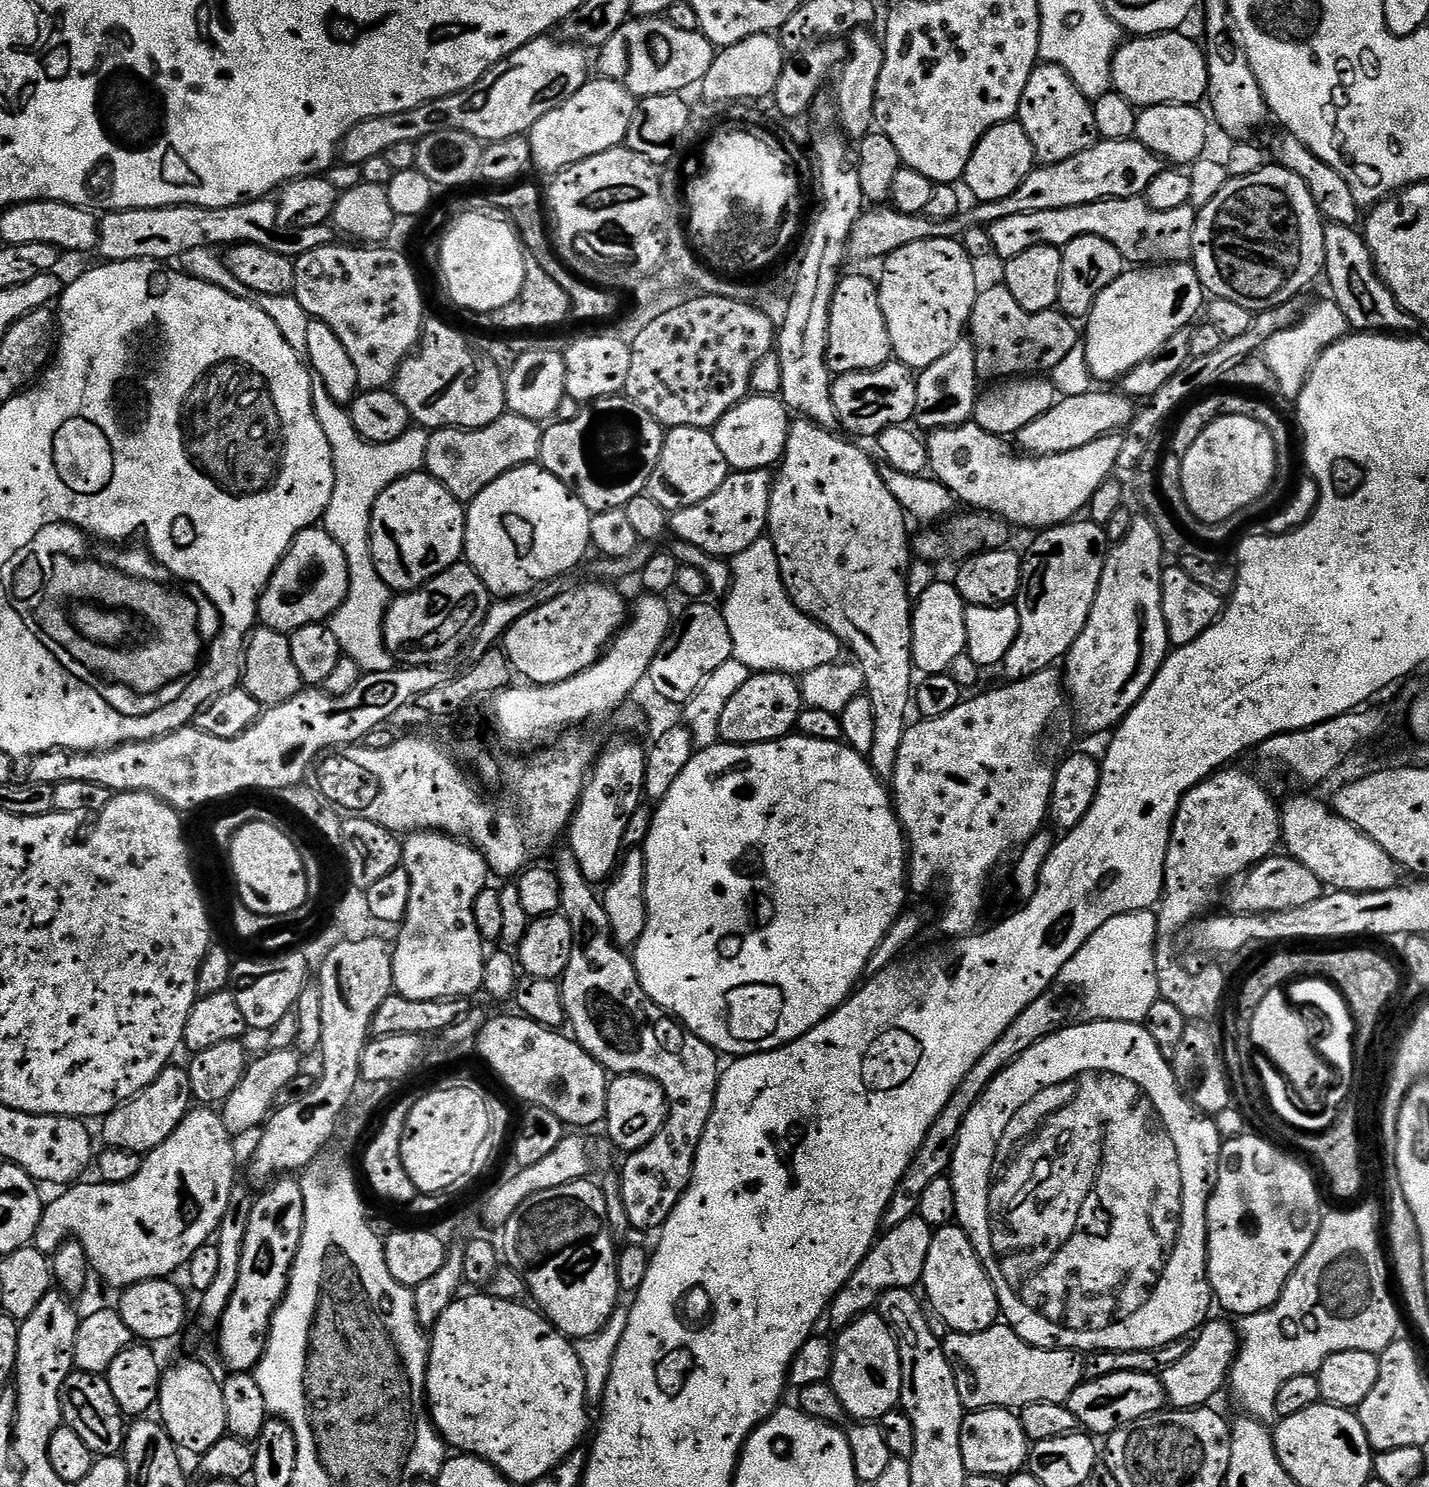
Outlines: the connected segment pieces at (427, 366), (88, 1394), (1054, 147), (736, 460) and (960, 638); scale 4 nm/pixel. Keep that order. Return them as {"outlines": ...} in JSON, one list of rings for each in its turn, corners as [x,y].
{"outlines":[[[[432,318],[425,319],[424,331],[420,337],[420,343],[415,352],[408,356],[400,364],[400,369],[396,371],[396,379],[394,381],[394,391],[398,398],[402,398],[402,402],[406,406],[406,410],[410,410],[413,421],[417,425],[423,426],[428,430],[435,430],[438,428],[467,428],[469,430],[474,428],[484,428],[490,422],[494,422],[498,417],[505,415],[506,412],[506,390],[504,389],[504,381],[506,379],[505,373],[501,372],[500,367],[494,362],[490,362],[488,357],[476,352],[468,345],[468,340],[456,328],[451,328],[448,324],[443,324],[440,320],[432,320]]],[[[72,1371],[62,1386],[60,1395],[64,1424],[90,1446],[97,1456],[117,1455],[124,1447],[126,1435],[126,1417],[118,1406],[114,1394],[110,1391],[107,1375],[98,1372]]],[[[1037,63],[1035,70],[1030,74],[1030,82],[1026,82],[1026,90],[1022,90],[1018,122],[1026,130],[1026,134],[1032,143],[1032,149],[1036,160],[1040,164],[1057,164],[1066,158],[1074,158],[1082,150],[1086,150],[1091,144],[1096,143],[1098,133],[1094,122],[1093,101],[1078,90],[1078,86],[1056,64]]],[[[752,394],[729,410],[711,429],[711,434],[718,442],[718,450],[722,450],[722,458],[726,458],[729,469],[753,472],[759,468],[771,469],[784,459],[789,427],[790,412],[783,399]]],[[[937,579],[926,590],[926,594],[915,597],[912,609],[912,663],[917,673],[933,676],[939,672],[947,673],[954,658],[966,652],[966,614],[965,602],[958,594],[955,583]]]]}

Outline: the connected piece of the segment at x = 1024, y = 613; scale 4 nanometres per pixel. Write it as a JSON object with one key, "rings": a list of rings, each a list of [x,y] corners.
{"rings":[[[1076,518],[1067,524],[1043,529],[1037,536],[1040,537],[1029,546],[1028,553],[1025,551],[1022,556],[1024,569],[1020,579],[1020,594],[1014,601],[1020,615],[1018,638],[1014,638],[1014,646],[1010,646],[1002,665],[1002,671],[1008,675],[1005,677],[1009,681],[1030,678],[1030,674],[1038,674],[1038,670],[1053,667],[1067,657],[1090,618],[1090,610],[1094,606],[1102,578],[1104,559],[1110,551],[1105,525],[1096,524],[1090,518]]]}

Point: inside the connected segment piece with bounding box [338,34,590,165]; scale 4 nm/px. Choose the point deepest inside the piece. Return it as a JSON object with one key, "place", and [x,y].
{"place":[525,86]}

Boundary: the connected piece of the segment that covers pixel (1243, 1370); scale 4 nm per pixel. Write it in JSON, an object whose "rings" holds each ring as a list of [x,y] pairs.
{"rings":[[[1364,1204],[1361,1208],[1352,1208],[1349,1212],[1332,1212],[1323,1217],[1320,1222],[1320,1229],[1314,1238],[1314,1242],[1310,1246],[1310,1250],[1306,1254],[1306,1258],[1302,1258],[1302,1262],[1294,1270],[1294,1274],[1286,1282],[1286,1286],[1282,1290],[1279,1302],[1273,1308],[1267,1308],[1264,1312],[1259,1312],[1253,1316],[1243,1317],[1238,1324],[1238,1335],[1240,1337],[1240,1351],[1236,1353],[1236,1361],[1232,1363],[1230,1373],[1230,1392],[1236,1395],[1238,1403],[1244,1407],[1243,1411],[1251,1416],[1253,1420],[1260,1420],[1263,1424],[1272,1426],[1277,1423],[1276,1407],[1274,1406],[1274,1398],[1278,1398],[1278,1390],[1282,1390],[1282,1382],[1286,1382],[1290,1378],[1298,1378],[1302,1374],[1317,1375],[1322,1366],[1322,1362],[1326,1358],[1330,1358],[1330,1354],[1338,1354],[1342,1350],[1362,1350],[1363,1352],[1375,1352],[1377,1354],[1384,1352],[1398,1338],[1396,1332],[1400,1328],[1400,1316],[1402,1320],[1402,1312],[1398,1307],[1397,1297],[1394,1295],[1393,1289],[1390,1287],[1390,1264],[1386,1259],[1385,1249],[1382,1247],[1382,1228],[1376,1225],[1376,1208],[1372,1204]]]}

